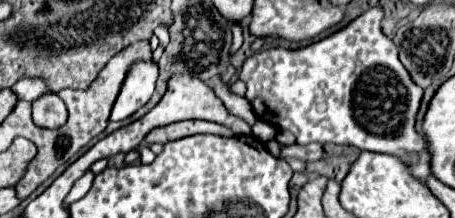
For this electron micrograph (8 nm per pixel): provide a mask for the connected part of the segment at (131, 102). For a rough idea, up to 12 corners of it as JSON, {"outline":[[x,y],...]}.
{"outline":[[131,64],[111,120],[137,112],[153,94],[159,66]]}

